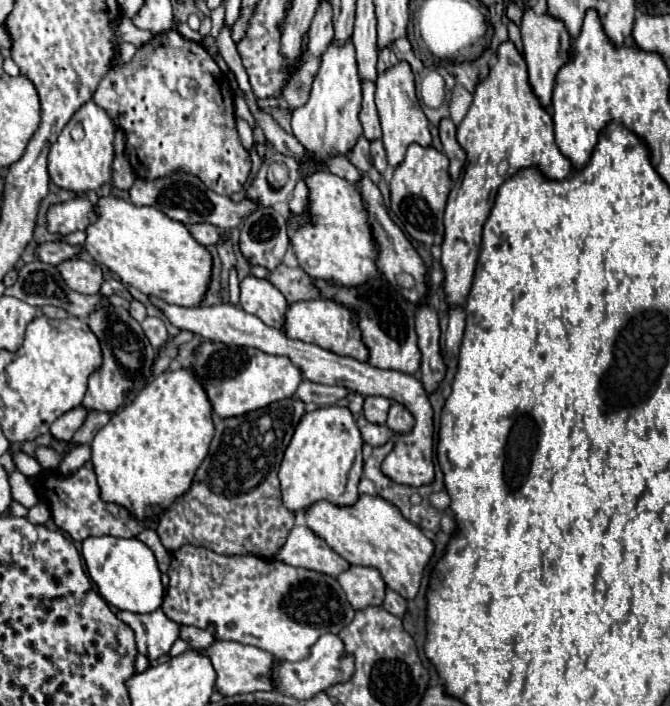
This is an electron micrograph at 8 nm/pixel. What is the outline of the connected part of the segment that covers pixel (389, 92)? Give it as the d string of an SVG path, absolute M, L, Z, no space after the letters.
M399 62L387 72L379 74L377 78L377 90L375 90L375 102L379 110L379 120L383 128L383 146L387 150L387 160L391 168L397 168L405 160L405 152L411 144L431 146L431 130L429 120L421 110L421 104L415 96L415 84L413 84L413 72L407 62Z

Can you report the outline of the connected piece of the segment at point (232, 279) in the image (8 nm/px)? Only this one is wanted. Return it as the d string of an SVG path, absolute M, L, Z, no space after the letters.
M233 266L229 272L229 300L239 306L239 280L237 280L237 268Z

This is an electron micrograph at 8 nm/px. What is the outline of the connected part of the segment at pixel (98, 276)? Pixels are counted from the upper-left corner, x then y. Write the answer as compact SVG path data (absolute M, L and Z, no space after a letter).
M71 258L57 264L57 268L71 290L81 294L99 294L99 288L103 284L103 272L99 264L91 264L81 258Z

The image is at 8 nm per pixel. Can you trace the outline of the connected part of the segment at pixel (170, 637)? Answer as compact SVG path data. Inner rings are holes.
M155 610L151 614L117 612L117 616L135 632L137 650L149 660L167 654L173 642L179 638L179 624L167 618L161 610Z

